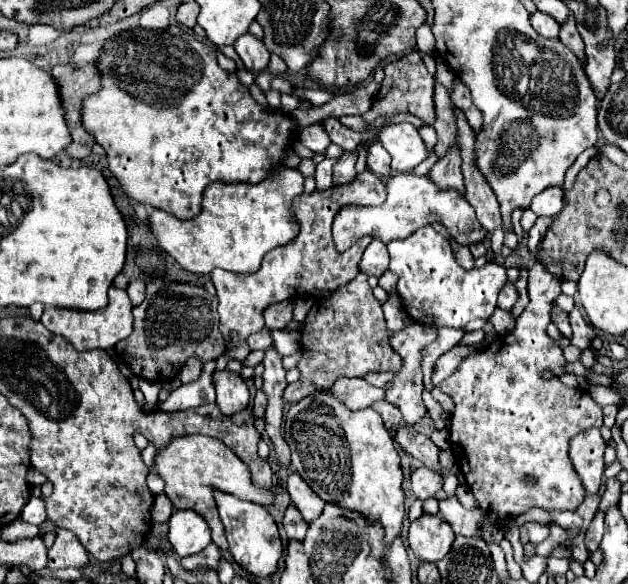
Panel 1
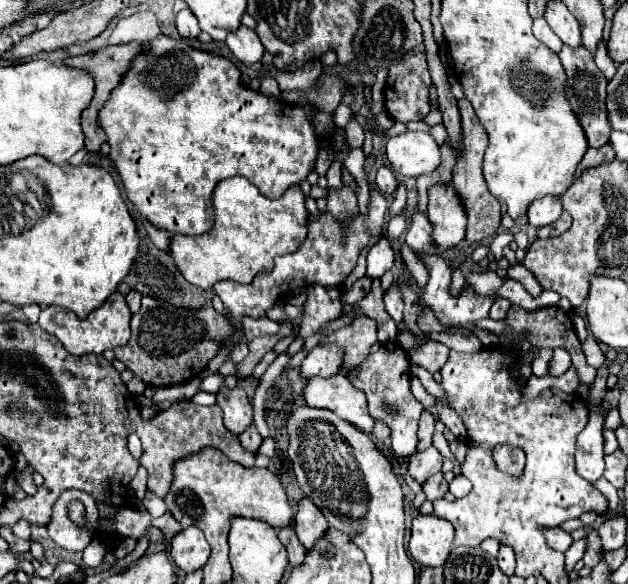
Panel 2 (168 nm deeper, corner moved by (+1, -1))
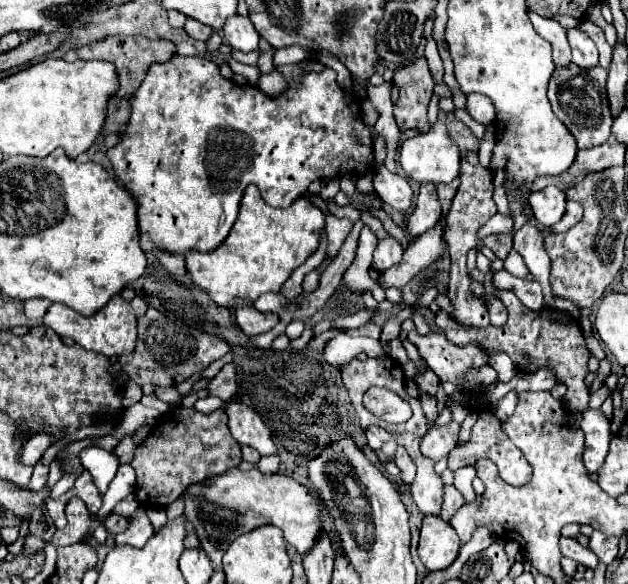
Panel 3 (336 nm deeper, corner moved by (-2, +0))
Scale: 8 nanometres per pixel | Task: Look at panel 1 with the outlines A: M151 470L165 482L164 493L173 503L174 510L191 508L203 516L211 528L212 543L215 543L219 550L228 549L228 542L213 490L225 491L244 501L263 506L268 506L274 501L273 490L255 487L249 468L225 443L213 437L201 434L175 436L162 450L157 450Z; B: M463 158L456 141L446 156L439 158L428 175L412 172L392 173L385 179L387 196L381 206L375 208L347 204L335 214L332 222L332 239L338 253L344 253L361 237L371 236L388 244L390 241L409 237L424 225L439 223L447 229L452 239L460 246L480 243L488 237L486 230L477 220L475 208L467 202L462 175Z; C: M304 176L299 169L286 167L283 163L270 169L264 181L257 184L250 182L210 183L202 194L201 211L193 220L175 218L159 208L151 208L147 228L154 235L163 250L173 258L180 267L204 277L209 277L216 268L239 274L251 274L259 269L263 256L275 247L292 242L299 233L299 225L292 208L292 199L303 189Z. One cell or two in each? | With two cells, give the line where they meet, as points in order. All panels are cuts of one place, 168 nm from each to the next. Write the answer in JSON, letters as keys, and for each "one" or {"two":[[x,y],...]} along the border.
{"A":"one","B":{"two":[[427,177],[440,187],[458,189],[463,193]]},"C":"one"}

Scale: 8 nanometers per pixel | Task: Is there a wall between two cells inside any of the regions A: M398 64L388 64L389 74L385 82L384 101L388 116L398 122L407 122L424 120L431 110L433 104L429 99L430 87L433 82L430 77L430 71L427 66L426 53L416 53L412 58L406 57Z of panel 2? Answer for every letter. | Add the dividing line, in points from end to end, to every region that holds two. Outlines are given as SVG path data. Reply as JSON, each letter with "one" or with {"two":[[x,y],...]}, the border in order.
{"A":"one"}

